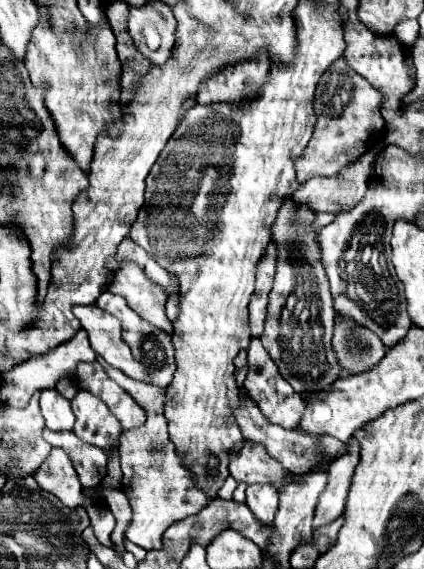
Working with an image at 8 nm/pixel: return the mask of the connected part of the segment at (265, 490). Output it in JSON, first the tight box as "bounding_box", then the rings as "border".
{"bounding_box":[247,484,277,522],"border":[[[265,484],[265,486],[251,486],[247,488],[247,506],[251,508],[251,512],[261,520],[261,522],[273,522],[275,520],[275,512],[277,512],[277,490],[273,484]]]}

